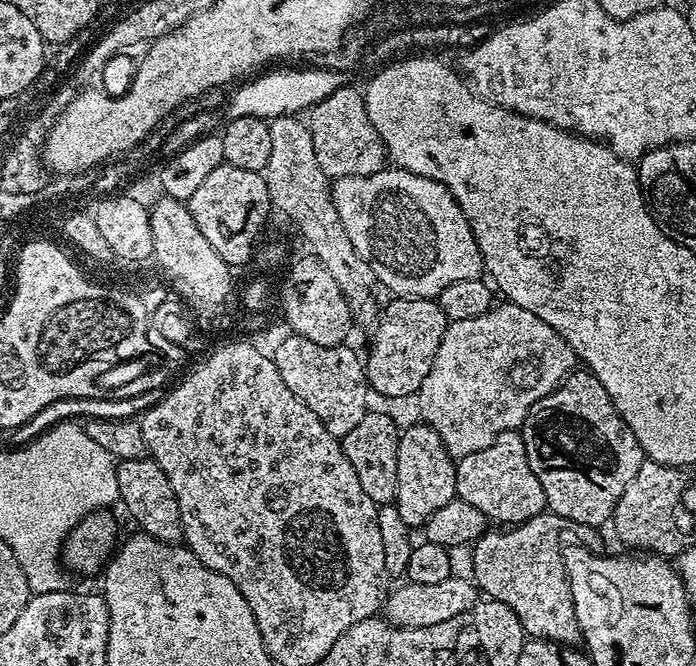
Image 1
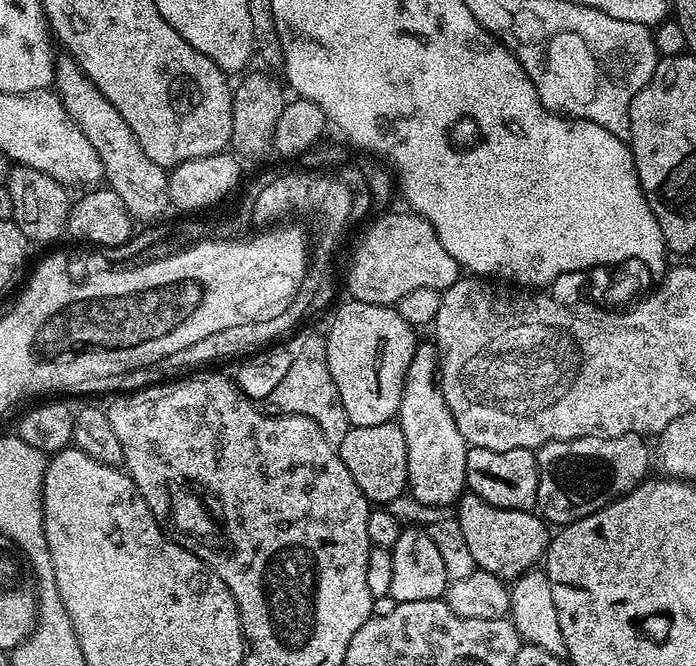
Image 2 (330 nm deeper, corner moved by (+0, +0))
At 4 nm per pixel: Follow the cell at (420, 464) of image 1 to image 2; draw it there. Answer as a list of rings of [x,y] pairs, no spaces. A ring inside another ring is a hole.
[[[417,343],[416,353],[406,370],[402,402],[398,413],[398,423],[406,438],[406,462],[408,463],[407,491],[420,504],[433,504],[440,508],[443,504],[455,505],[466,488],[466,454],[469,445],[458,430],[452,412],[446,406],[446,398],[440,389],[438,379],[438,353],[431,343]]]

